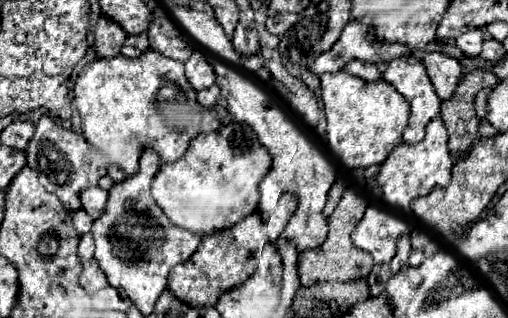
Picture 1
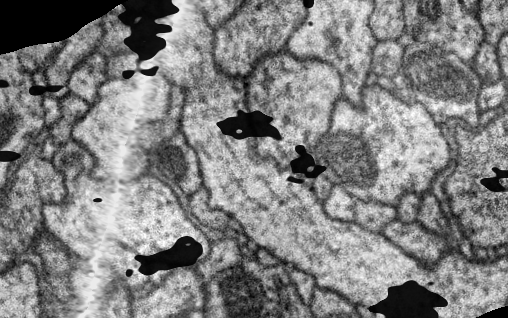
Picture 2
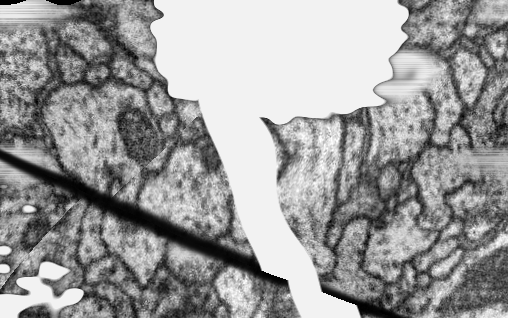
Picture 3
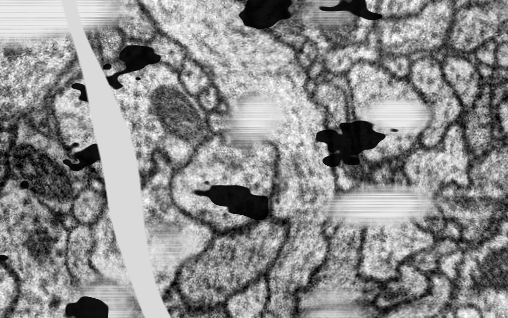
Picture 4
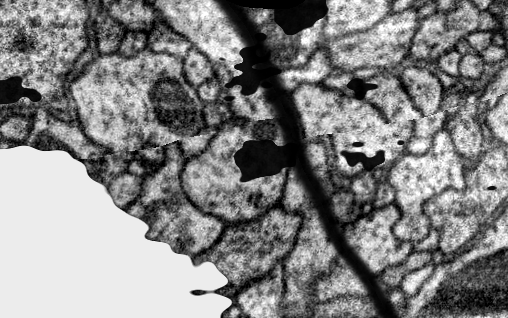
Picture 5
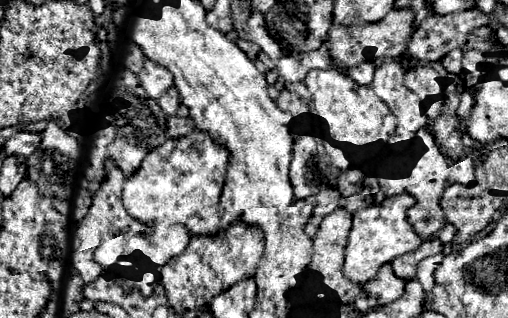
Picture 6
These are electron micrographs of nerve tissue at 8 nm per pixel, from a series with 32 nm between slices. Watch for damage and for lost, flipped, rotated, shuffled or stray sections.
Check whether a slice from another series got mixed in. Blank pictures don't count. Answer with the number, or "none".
none

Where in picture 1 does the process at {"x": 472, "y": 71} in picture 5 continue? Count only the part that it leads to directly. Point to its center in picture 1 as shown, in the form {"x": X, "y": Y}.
{"x": 493, "y": 50}

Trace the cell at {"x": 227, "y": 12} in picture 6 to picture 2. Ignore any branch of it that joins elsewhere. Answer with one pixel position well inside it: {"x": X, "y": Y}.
{"x": 302, "y": 283}

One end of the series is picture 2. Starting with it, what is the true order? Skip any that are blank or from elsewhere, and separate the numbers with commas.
2, 6, 4, 5, 3, 1

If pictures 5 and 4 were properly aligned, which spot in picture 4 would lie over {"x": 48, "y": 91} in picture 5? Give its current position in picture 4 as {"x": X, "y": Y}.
{"x": 28, "y": 103}

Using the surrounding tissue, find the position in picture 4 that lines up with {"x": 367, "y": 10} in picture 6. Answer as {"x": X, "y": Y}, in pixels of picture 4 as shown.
{"x": 407, "y": 3}

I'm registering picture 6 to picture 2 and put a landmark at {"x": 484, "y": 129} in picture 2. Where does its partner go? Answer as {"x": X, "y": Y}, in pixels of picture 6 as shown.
{"x": 45, "y": 117}

